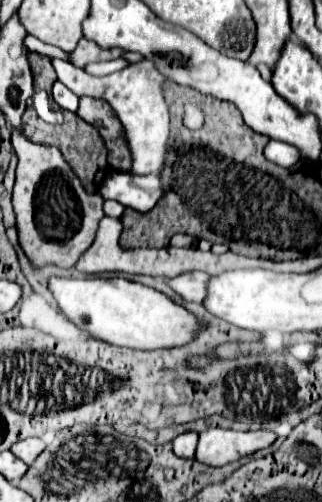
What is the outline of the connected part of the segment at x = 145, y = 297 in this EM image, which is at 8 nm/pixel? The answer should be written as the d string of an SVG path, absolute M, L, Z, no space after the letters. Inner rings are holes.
M52 275L48 277L48 289L68 321L110 345L130 349L170 349L176 345L186 345L198 329L194 315L176 305L170 297L122 277L68 279Z

